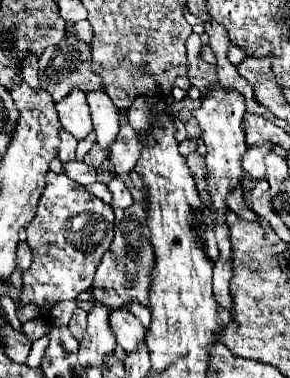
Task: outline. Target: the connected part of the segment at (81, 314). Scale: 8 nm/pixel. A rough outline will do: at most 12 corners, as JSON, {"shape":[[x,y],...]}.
{"shape":[[77,308],[69,330],[77,340],[87,334],[87,312]]}

